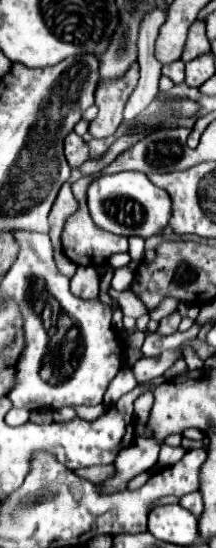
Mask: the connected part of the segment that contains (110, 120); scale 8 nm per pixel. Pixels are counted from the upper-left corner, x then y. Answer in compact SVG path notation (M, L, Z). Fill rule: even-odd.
M133 63L133 69L121 77L121 81L101 81L95 91L95 105L99 107L99 115L89 125L89 133L95 139L109 137L117 131L123 121L123 107L127 97L135 89L139 79L139 65Z

